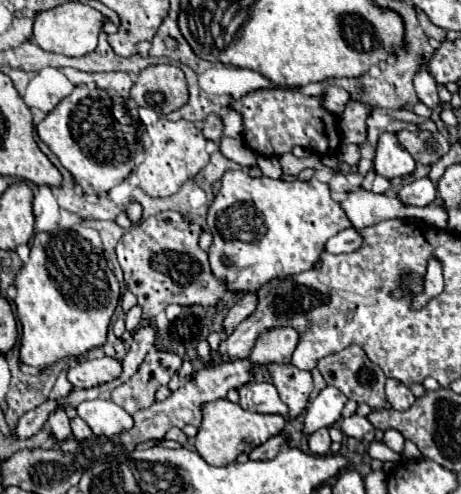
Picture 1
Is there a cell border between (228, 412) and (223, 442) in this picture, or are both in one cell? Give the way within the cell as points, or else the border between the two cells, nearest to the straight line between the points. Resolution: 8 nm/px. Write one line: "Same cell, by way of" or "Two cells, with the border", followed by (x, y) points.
Same cell, by way of (223, 427)

